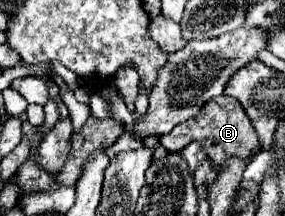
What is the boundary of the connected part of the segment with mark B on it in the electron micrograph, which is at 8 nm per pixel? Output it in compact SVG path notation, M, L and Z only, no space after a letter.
M228 96L214 98L212 102L208 102L208 106L204 106L204 110L200 110L200 114L196 114L196 118L190 118L188 122L180 122L180 126L176 126L172 134L166 134L164 138L160 138L160 144L168 152L178 152L190 142L200 142L204 150L210 152L216 164L224 164L232 156L252 158L260 150L260 142L258 142L258 136L250 118L244 114L244 108L240 106L240 102Z

